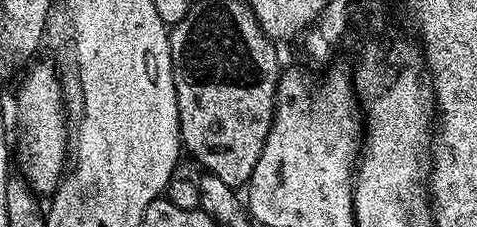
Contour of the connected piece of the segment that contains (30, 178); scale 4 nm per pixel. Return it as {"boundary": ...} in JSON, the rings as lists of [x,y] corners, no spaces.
{"boundary":[[[46,62],[33,66],[25,71],[26,79],[18,90],[18,122],[22,125],[22,131],[18,134],[18,142],[16,138],[16,162],[17,165],[18,162],[22,165],[20,174],[26,185],[39,196],[50,196],[57,190],[58,183],[68,166],[68,111],[64,105],[59,71],[55,67],[53,70]]]}

